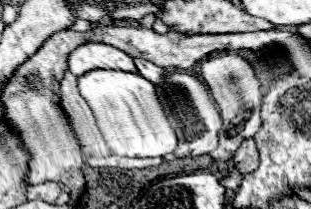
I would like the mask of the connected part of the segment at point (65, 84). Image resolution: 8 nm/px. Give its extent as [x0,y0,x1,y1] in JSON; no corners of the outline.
[60,70,110,158]

